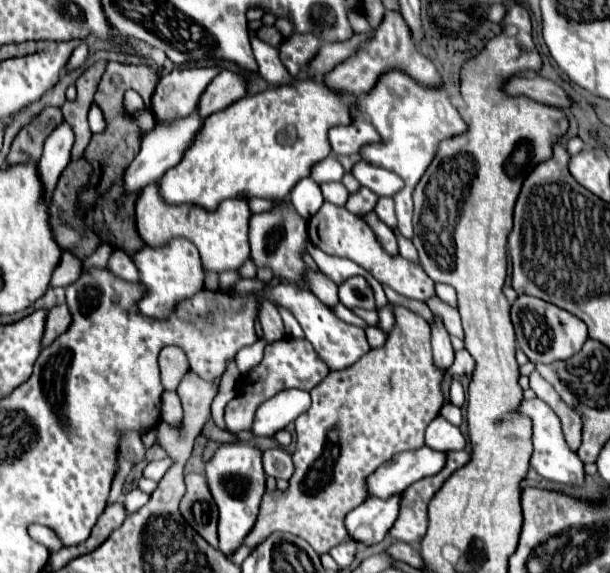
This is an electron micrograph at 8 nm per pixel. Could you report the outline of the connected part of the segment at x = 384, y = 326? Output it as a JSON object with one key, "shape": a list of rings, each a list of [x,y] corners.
{"shape":[[[386,305],[384,309],[380,309],[378,327],[380,327],[384,333],[388,333],[388,331],[392,329],[392,325],[394,325],[394,317],[392,317],[392,313],[390,313],[390,305]]]}

